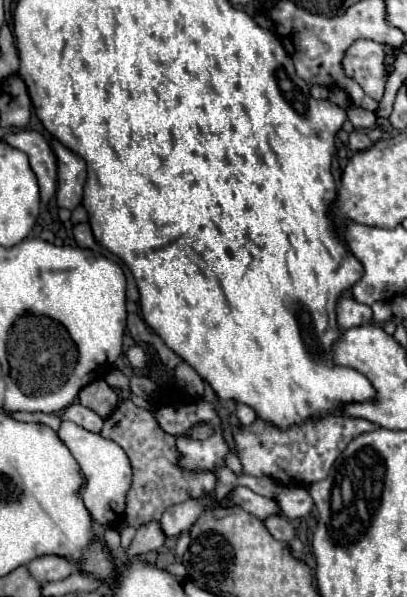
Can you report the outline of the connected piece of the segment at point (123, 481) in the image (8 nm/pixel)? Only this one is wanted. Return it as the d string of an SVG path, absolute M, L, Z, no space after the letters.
M61 422L59 428L59 438L63 440L63 444L71 450L71 454L77 458L81 472L85 476L85 484L83 484L83 504L87 506L91 520L95 526L115 526L123 514L125 514L125 502L127 502L127 490L131 488L131 462L125 454L125 450L117 444L111 442L109 438L103 438L97 432L89 432L81 426L77 426L75 422Z

